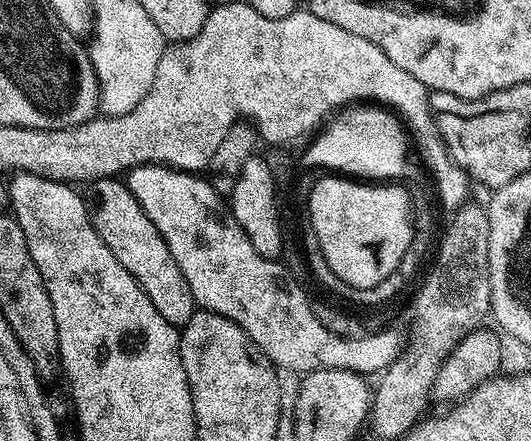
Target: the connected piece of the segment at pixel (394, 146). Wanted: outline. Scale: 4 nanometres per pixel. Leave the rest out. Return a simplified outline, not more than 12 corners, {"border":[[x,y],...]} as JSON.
{"border":[[372,104],[345,109],[302,162],[400,175],[406,130]]}

